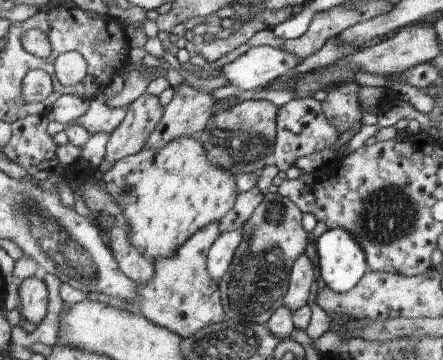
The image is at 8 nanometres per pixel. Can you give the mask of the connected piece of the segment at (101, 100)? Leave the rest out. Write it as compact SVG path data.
M105 94L96 95L89 110L74 122L84 126L91 134L110 134L125 118L127 111L122 107L110 108L105 102L106 97Z

